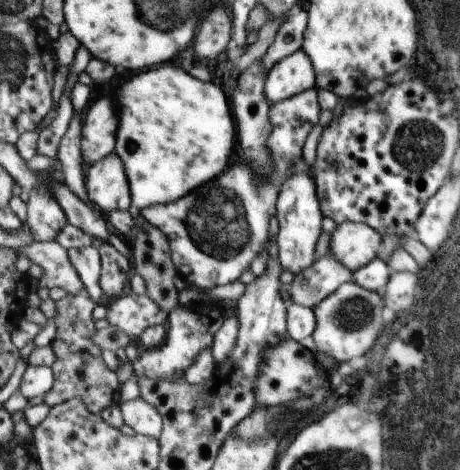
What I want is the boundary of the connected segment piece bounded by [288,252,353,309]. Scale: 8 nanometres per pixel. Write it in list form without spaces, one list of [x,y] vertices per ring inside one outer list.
[[[328,252],[319,261],[315,261],[312,266],[302,269],[298,274],[295,274],[294,279],[290,280],[288,293],[290,300],[293,303],[313,309],[317,304],[320,304],[327,296],[330,296],[342,283],[352,280],[351,273],[343,264],[340,264]]]

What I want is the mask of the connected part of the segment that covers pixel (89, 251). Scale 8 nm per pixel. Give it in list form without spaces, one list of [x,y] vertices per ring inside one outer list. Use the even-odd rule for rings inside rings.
[[[90,245],[80,250],[70,249],[67,251],[67,255],[83,282],[86,293],[97,305],[100,304],[104,293],[99,283],[101,256],[97,245]]]

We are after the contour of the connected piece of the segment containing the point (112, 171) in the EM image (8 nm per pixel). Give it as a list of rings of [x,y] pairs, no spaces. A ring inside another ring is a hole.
[[[114,152],[88,167],[85,187],[88,202],[106,216],[111,210],[128,211],[132,206],[127,169],[123,159]]]

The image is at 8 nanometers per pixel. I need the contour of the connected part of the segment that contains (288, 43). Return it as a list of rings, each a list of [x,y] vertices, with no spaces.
[[[299,5],[293,6],[288,18],[279,28],[274,42],[268,47],[262,58],[267,74],[277,62],[302,48],[307,29],[307,18],[307,10]]]

